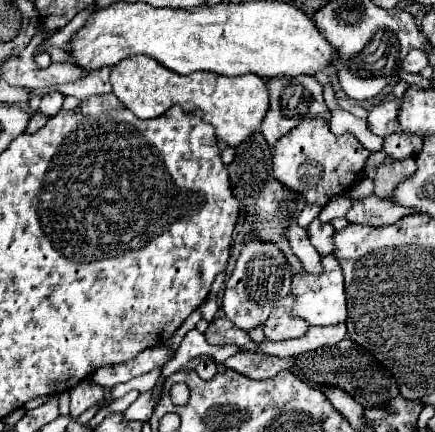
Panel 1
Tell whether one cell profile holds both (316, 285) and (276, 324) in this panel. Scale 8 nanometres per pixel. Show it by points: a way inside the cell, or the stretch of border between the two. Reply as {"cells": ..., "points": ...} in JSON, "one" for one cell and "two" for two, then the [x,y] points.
{"cells":"two","points":[[291,293],[296,299],[292,314],[303,318],[311,325]]}

